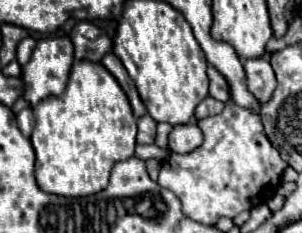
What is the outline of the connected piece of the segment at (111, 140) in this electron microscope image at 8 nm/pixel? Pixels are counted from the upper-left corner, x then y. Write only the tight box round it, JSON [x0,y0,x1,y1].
[30,60,136,196]

